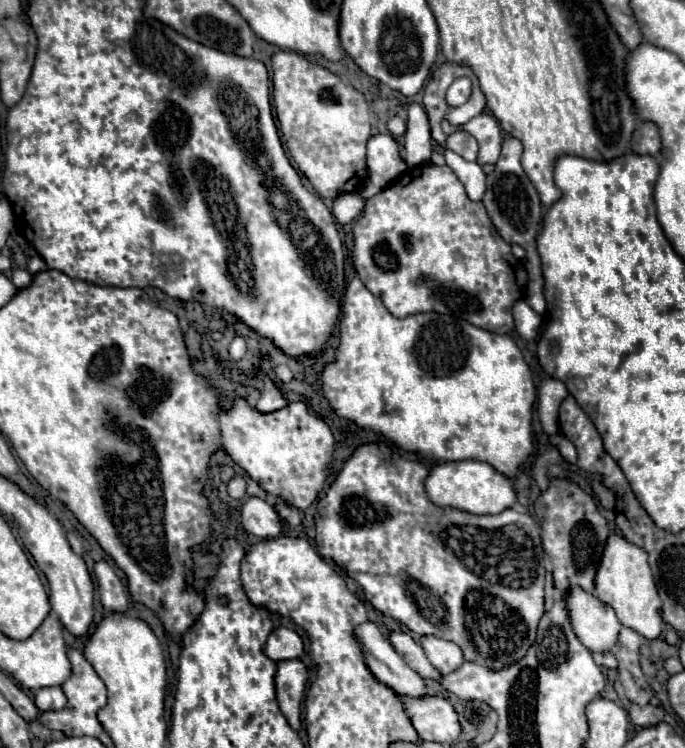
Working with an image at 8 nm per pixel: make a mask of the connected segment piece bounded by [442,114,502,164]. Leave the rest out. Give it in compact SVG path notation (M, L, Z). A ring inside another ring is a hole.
M480 114L480 116L472 118L468 124L460 126L460 128L452 126L448 120L442 120L442 130L446 134L454 134L456 130L464 130L464 132L472 134L478 142L477 162L480 162L480 164L494 164L500 156L502 134L500 134L498 120L492 114Z

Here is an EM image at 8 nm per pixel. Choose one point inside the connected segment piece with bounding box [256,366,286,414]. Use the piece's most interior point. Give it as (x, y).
(271, 399)

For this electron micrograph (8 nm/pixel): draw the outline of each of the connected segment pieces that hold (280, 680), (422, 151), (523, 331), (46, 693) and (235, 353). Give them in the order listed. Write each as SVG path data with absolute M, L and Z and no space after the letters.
M284 660L276 664L274 688L280 712L288 720L288 724L298 730L300 728L300 698L304 694L308 680L308 666L300 660Z
M412 104L408 110L408 130L404 134L406 138L406 164L420 166L430 162L432 154L432 138L428 130L428 118L420 104Z
M518 300L512 308L514 314L514 324L516 324L516 332L526 340L526 342L536 342L538 332L542 328L542 316L536 314L526 300Z
M40 688L36 692L36 708L40 712L46 712L46 710L62 710L66 706L66 696L62 692L62 688Z
M236 336L236 338L234 338L234 342L230 344L228 354L230 354L230 358L232 358L234 362L240 362L240 360L246 356L246 342L244 342L242 336Z

